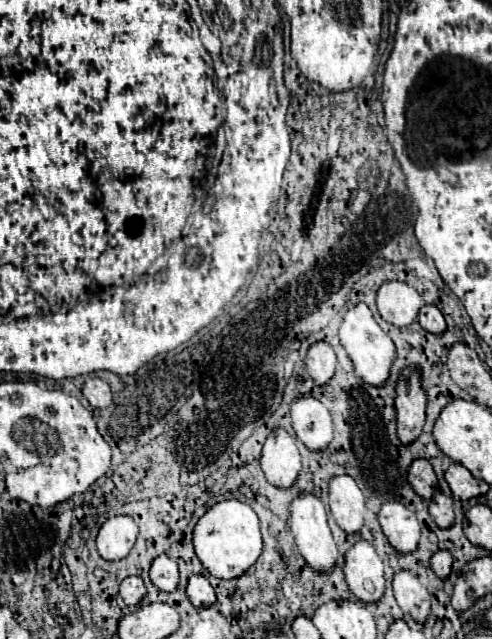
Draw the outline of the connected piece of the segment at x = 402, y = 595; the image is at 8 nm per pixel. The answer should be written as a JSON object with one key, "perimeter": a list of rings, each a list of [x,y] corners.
{"perimeter":[[[404,569],[396,571],[392,587],[400,609],[412,615],[418,623],[426,621],[430,613],[430,595],[428,595],[428,589],[418,581],[418,577]]]}

